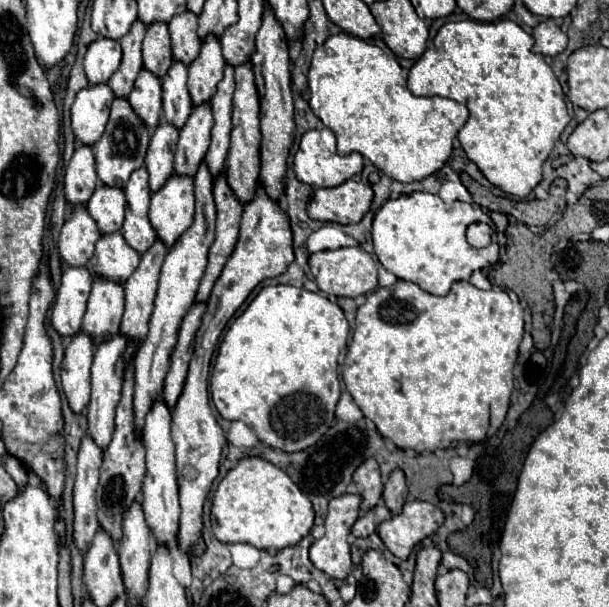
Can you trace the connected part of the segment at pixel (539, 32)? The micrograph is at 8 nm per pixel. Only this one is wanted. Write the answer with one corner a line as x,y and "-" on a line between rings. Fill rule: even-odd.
553,19
539,23
533,29
535,47
533,51
539,55
559,55
567,47
567,35
553,23

